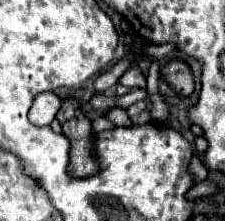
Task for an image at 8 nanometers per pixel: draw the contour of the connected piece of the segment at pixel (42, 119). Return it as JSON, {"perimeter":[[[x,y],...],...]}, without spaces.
{"perimeter":[[[39,93],[29,111],[29,119],[33,125],[51,125],[59,109],[61,109],[61,99],[55,93]]]}

